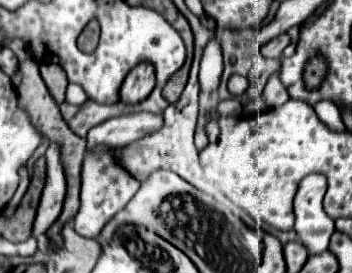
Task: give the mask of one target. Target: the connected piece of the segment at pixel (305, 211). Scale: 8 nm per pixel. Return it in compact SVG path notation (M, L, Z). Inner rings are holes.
M314 173L308 175L294 197L294 215L298 233L298 241L302 241L310 255L322 253L328 249L328 241L334 233L334 221L326 215L322 207L322 199L326 193L326 177Z

